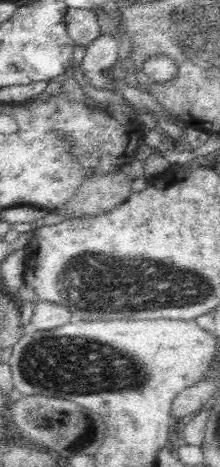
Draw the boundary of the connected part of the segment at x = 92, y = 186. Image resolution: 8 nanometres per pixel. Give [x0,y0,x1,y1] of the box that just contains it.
[51,170,132,218]

